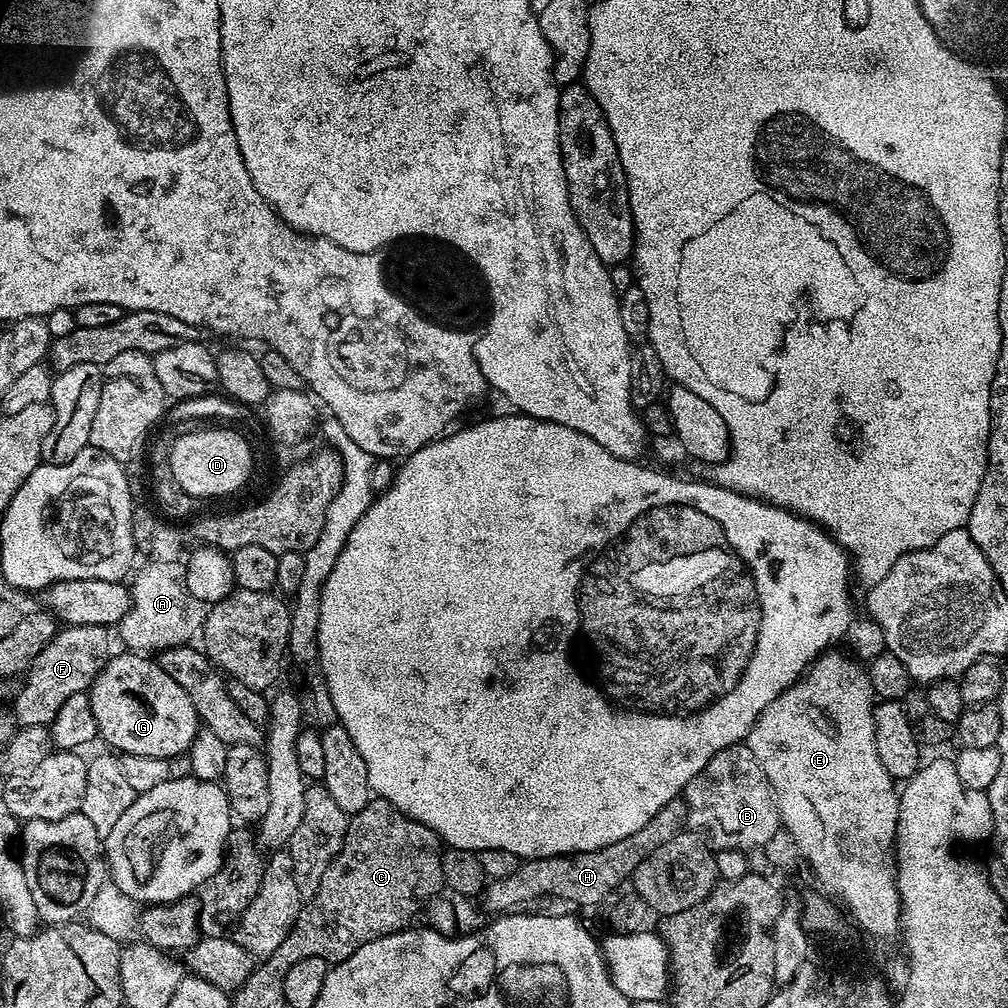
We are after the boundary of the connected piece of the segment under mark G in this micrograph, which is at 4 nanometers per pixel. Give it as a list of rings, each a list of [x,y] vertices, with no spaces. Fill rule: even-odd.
[[[132,650],[121,653],[121,656],[109,655],[103,661],[87,691],[99,739],[104,739],[109,749],[120,754],[146,754],[150,758],[167,761],[171,761],[172,756],[183,757],[202,727],[200,716],[194,710],[194,702],[190,702],[190,694],[186,694],[186,690],[182,690],[182,686],[178,686],[178,682],[174,682],[174,678],[170,678],[170,674],[166,674],[155,659]]]

